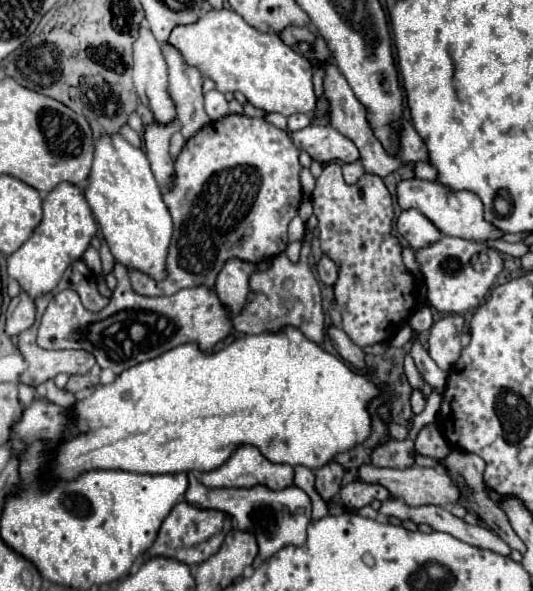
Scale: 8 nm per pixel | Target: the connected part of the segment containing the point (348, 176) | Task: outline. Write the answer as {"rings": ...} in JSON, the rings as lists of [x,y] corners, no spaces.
{"rings":[[[359,160],[351,162],[351,164],[343,164],[343,178],[347,184],[355,184],[363,174],[365,174],[363,164]]]}

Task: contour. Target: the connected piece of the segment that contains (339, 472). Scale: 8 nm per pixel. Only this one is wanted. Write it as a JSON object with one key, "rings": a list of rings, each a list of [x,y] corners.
{"rings":[[[331,460],[329,464],[325,464],[323,468],[319,468],[315,472],[317,476],[317,482],[315,482],[315,488],[317,492],[323,496],[325,502],[329,502],[331,498],[337,496],[339,492],[339,484],[341,484],[341,478],[343,478],[343,466],[337,464],[335,460]]]}

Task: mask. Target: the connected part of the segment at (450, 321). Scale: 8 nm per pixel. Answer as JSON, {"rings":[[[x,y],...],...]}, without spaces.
{"rings":[[[447,314],[431,326],[429,336],[429,356],[437,362],[437,366],[449,372],[455,366],[455,360],[461,352],[461,332],[463,332],[463,314]]]}

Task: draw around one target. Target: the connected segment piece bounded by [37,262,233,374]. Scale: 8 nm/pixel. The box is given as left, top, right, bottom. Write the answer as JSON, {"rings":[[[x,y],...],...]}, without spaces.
{"rings":[[[115,262],[113,274],[117,276],[117,288],[107,308],[93,314],[83,308],[75,290],[63,290],[55,294],[41,318],[37,344],[47,350],[83,348],[95,354],[101,368],[111,368],[115,374],[151,360],[175,346],[197,342],[201,350],[211,350],[231,330],[229,310],[221,304],[219,296],[211,288],[185,288],[171,296],[141,296],[131,288],[127,268]]]}

